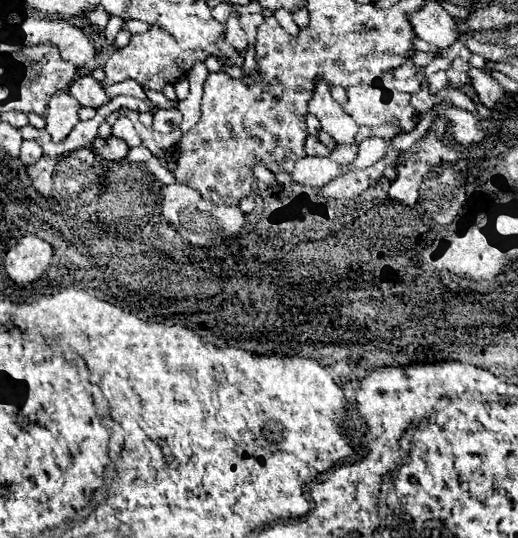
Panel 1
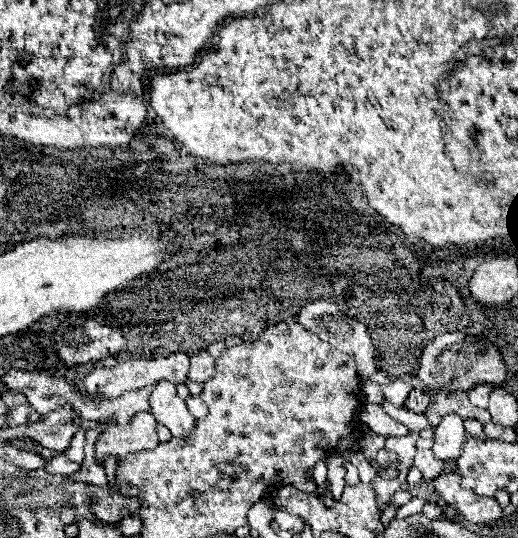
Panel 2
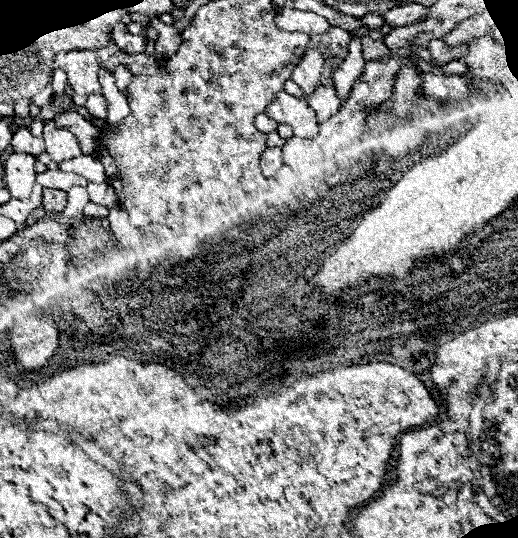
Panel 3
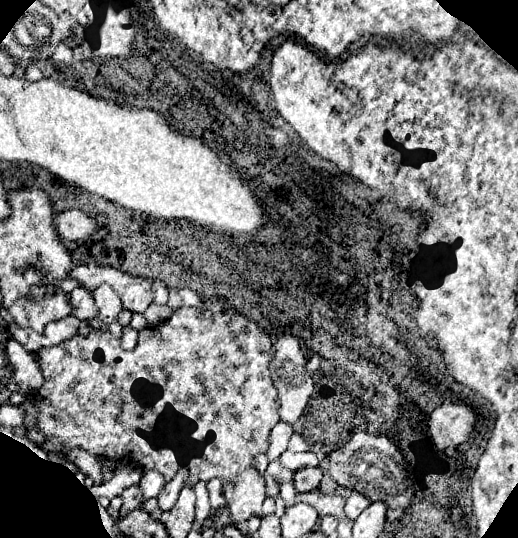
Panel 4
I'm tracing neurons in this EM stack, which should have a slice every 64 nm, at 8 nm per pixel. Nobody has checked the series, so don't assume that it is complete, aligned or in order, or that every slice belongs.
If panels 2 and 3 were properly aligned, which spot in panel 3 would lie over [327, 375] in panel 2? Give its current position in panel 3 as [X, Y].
[154, 194]

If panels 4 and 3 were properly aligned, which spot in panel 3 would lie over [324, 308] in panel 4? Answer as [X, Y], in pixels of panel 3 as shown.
[197, 301]

